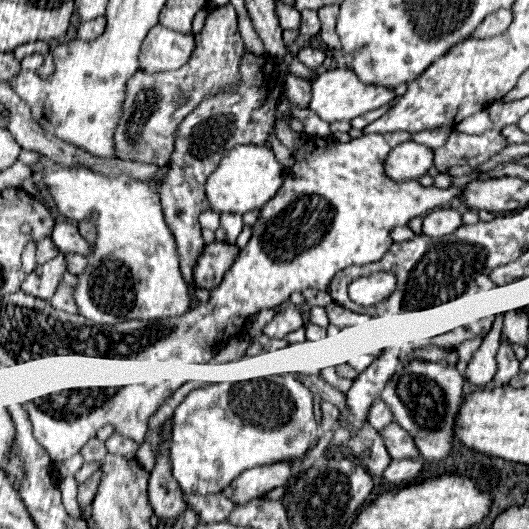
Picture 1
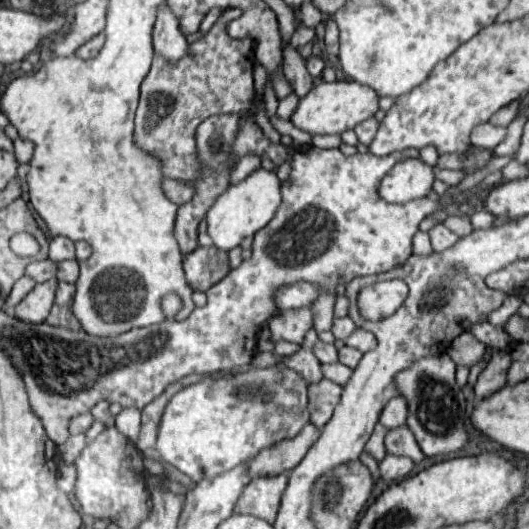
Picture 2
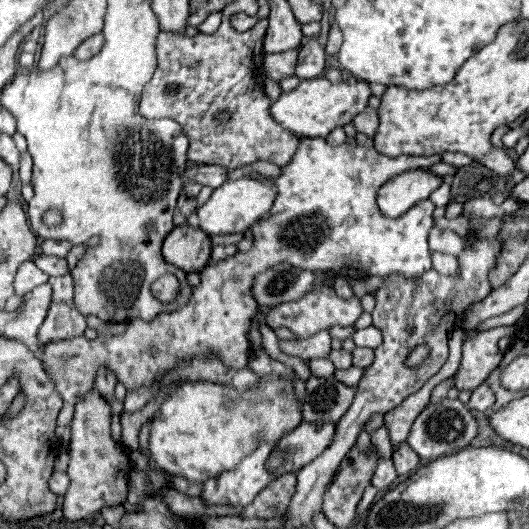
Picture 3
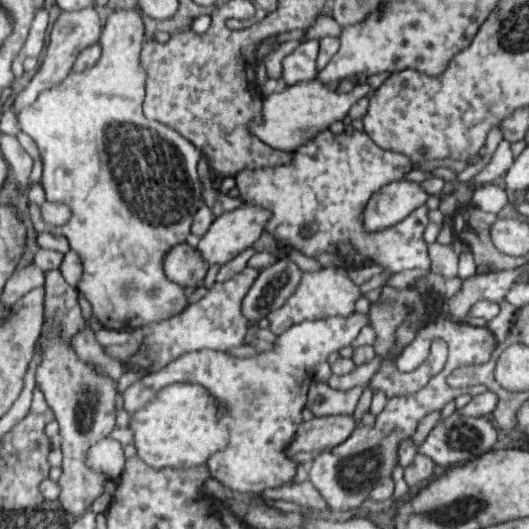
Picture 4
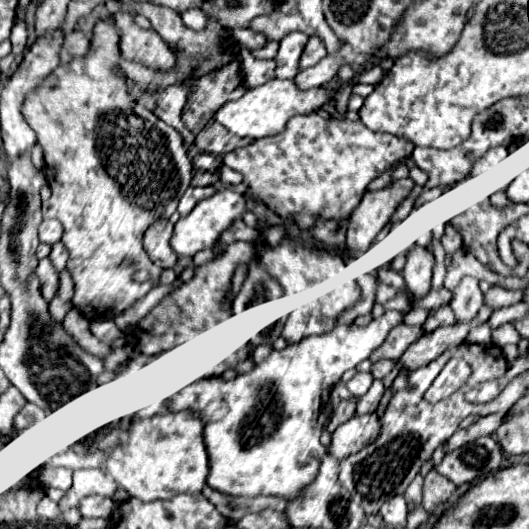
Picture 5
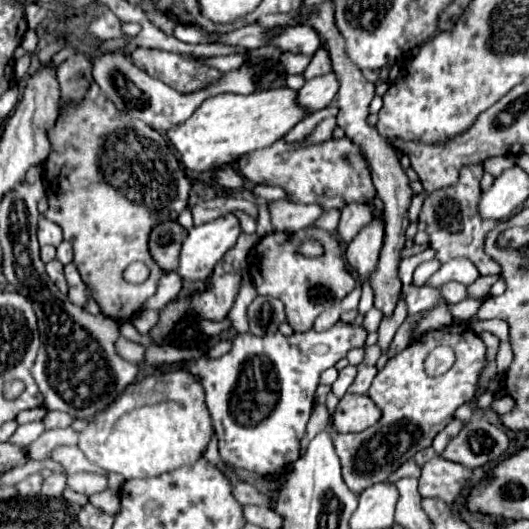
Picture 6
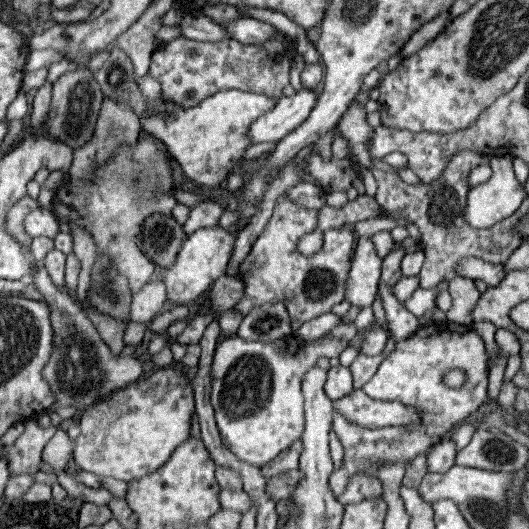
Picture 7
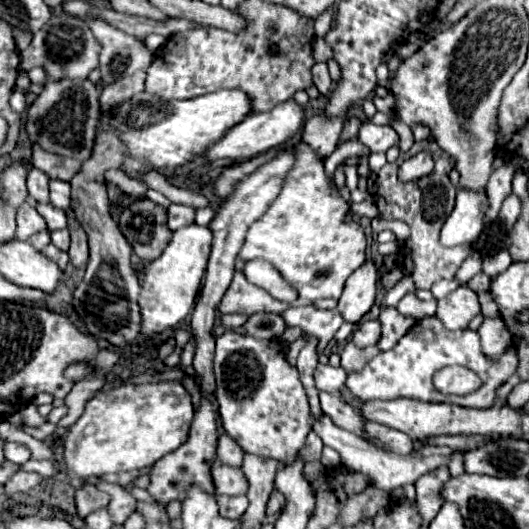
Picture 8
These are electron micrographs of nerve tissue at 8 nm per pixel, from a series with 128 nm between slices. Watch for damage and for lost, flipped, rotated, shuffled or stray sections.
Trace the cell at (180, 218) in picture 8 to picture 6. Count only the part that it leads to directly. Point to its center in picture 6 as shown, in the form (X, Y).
(207, 212)

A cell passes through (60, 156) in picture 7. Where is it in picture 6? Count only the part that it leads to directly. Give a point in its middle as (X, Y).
(25, 138)

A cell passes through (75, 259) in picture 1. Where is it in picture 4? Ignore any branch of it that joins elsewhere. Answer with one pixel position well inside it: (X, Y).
(46, 260)

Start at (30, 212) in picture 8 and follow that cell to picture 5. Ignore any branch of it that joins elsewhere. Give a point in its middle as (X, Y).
(51, 233)

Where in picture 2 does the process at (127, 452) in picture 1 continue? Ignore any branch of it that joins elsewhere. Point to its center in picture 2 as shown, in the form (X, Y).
(101, 412)

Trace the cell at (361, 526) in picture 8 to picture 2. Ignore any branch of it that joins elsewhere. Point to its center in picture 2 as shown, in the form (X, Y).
(394, 468)

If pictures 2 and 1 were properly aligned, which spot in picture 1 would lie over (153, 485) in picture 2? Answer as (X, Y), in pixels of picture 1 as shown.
(157, 503)

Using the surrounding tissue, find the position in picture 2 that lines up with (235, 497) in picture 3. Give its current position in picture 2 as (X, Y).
(231, 489)

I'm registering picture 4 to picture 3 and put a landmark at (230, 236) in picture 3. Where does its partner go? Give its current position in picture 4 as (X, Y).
(236, 253)

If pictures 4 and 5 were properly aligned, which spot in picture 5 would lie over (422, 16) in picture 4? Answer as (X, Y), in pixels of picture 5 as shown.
(409, 15)

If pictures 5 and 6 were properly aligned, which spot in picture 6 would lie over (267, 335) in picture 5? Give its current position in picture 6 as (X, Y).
(260, 318)

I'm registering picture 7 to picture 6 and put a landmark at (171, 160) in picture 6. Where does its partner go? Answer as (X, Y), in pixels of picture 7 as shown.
(176, 162)

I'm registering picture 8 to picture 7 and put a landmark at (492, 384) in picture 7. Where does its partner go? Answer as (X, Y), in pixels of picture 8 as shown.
(489, 388)

